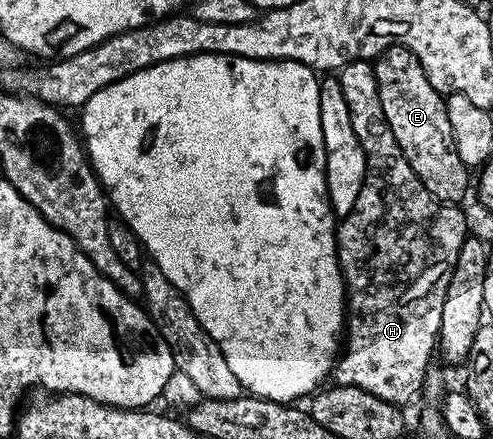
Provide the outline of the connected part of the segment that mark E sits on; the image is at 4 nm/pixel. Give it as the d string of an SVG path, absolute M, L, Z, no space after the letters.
M390 45L373 62L376 87L380 91L380 107L384 107L384 122L390 125L393 144L408 159L412 171L424 183L432 196L443 203L461 202L466 188L471 188L471 170L460 159L448 124L448 111L443 94L428 83L420 59L408 47Z

